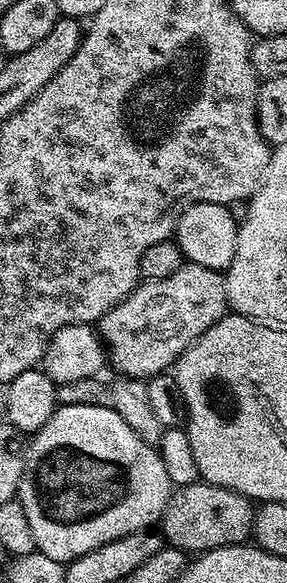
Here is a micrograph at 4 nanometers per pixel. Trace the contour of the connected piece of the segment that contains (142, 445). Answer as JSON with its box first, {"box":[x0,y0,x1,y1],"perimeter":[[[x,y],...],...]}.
{"box":[18,406,174,565],"perimeter":[[[57,406],[50,421],[46,421],[31,439],[24,456],[24,476],[18,498],[22,509],[26,509],[37,551],[67,565],[102,545],[110,545],[110,541],[118,541],[118,537],[147,531],[161,522],[168,496],[174,490],[166,465],[162,465],[159,450],[140,439],[111,407]]]}

